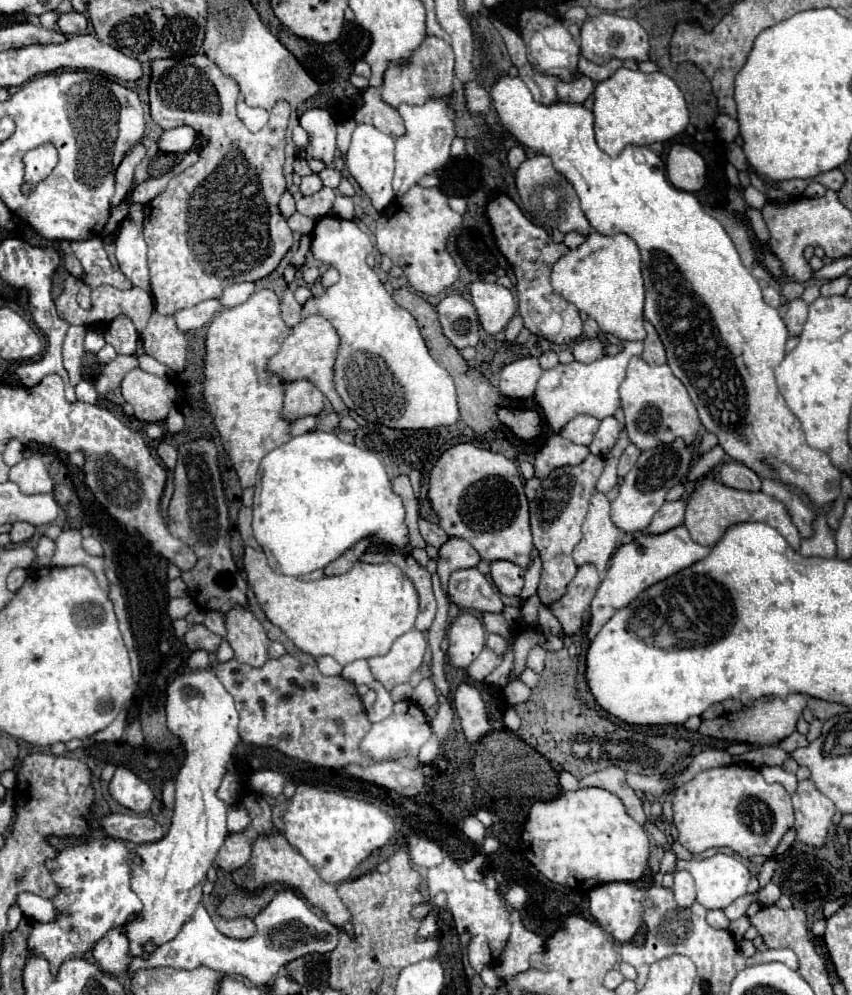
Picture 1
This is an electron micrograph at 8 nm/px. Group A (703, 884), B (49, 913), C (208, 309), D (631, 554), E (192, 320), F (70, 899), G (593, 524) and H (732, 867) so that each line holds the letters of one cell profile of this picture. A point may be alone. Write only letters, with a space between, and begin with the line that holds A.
A H
B
C E
D
F
G

